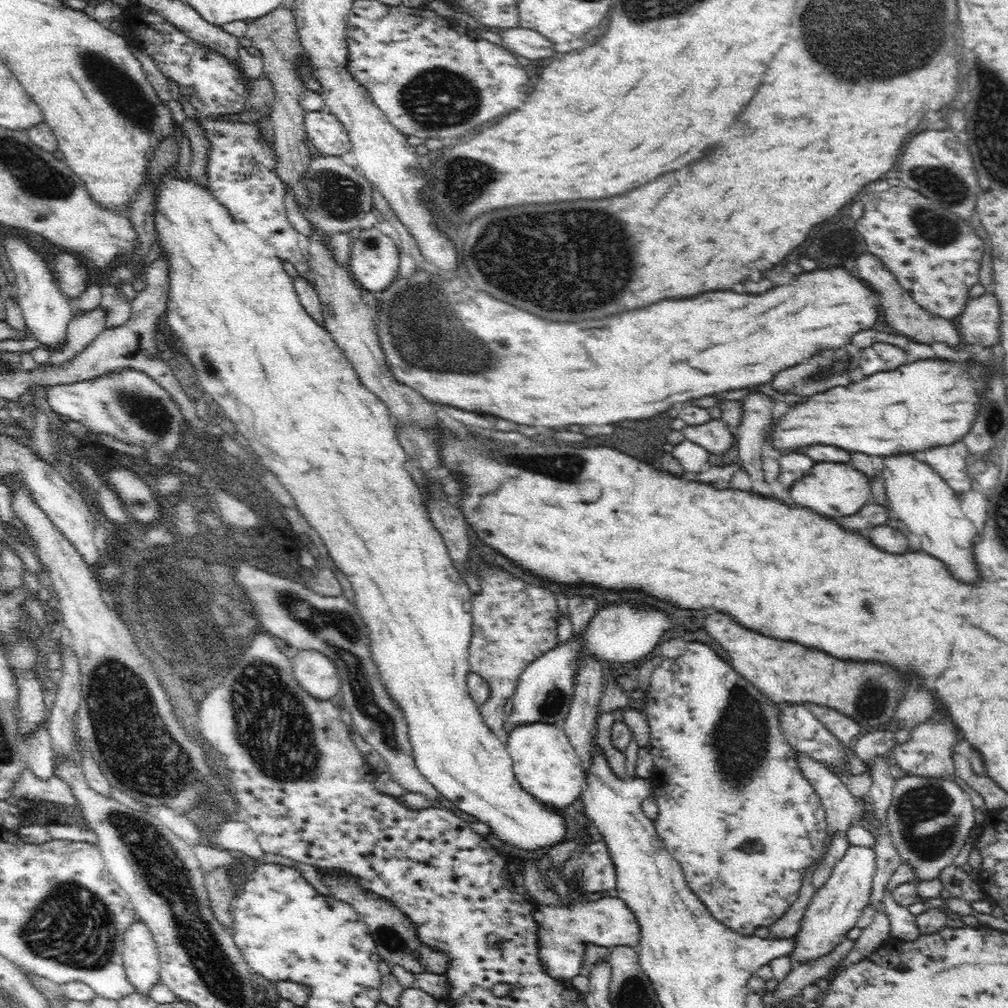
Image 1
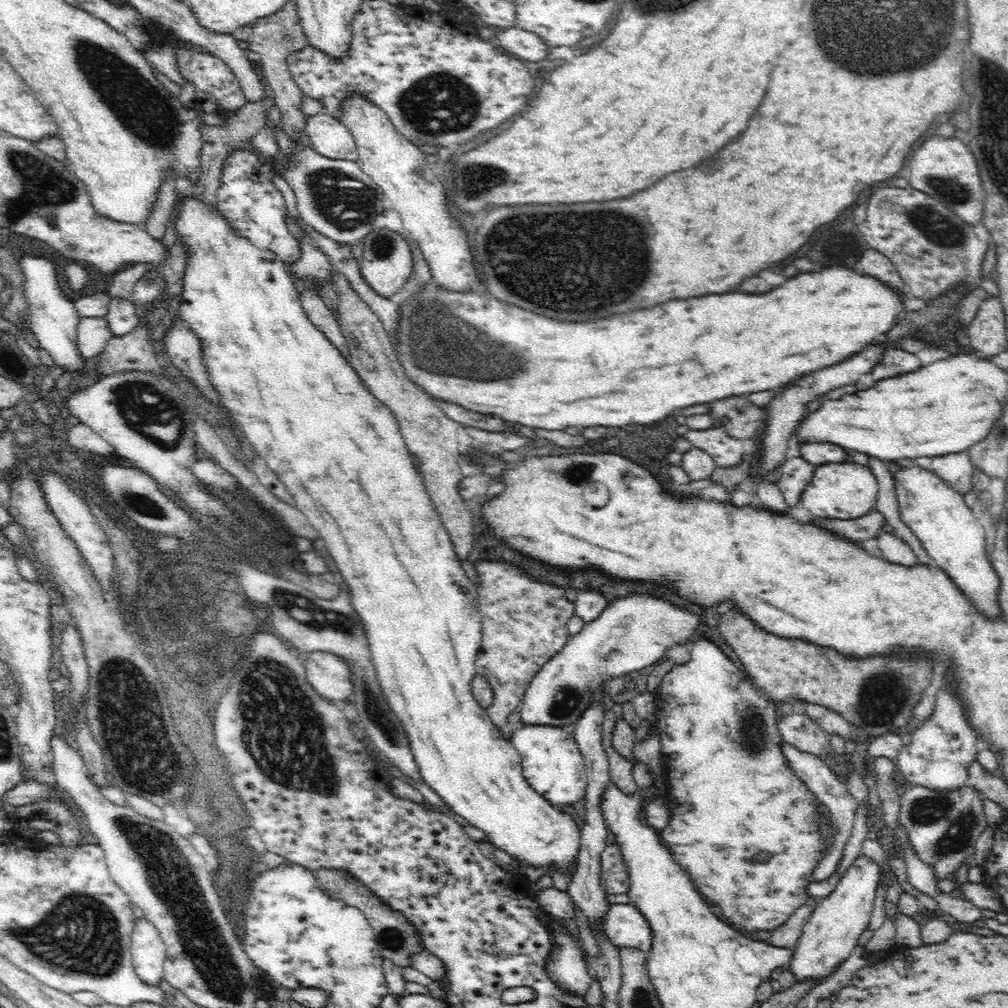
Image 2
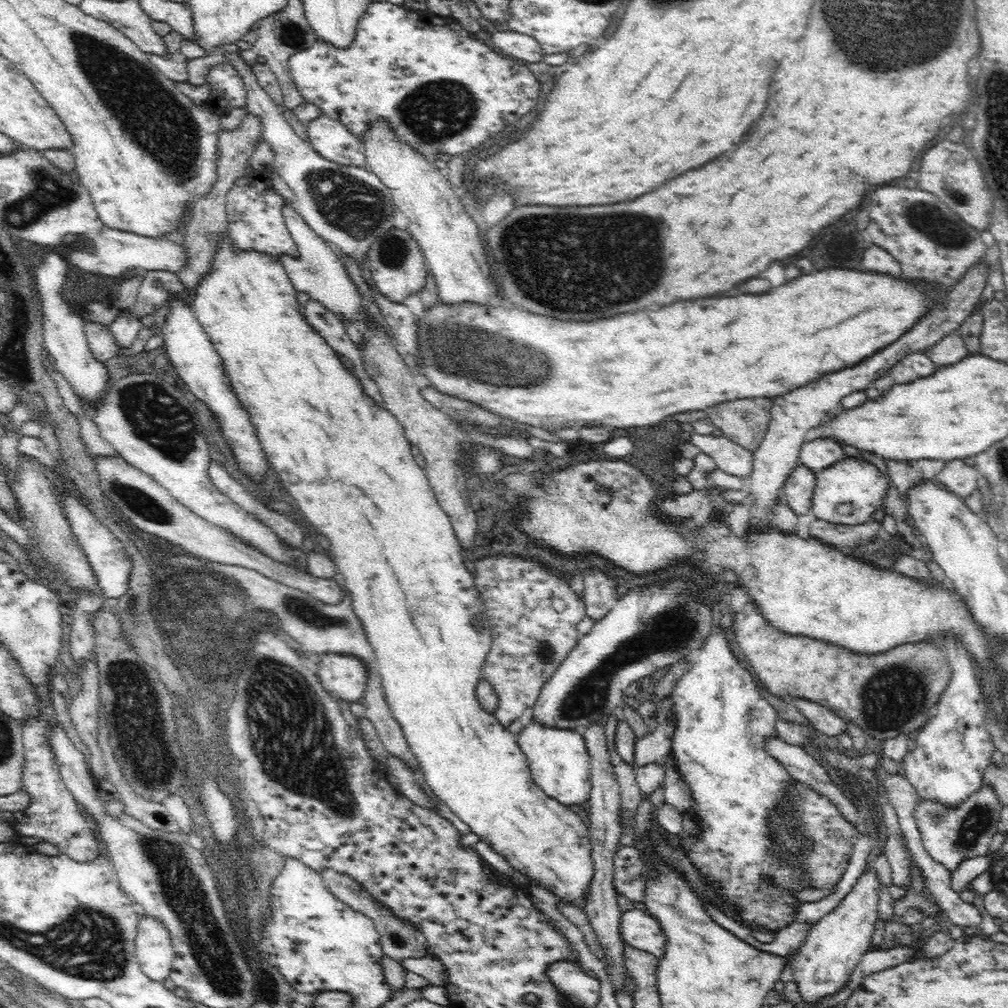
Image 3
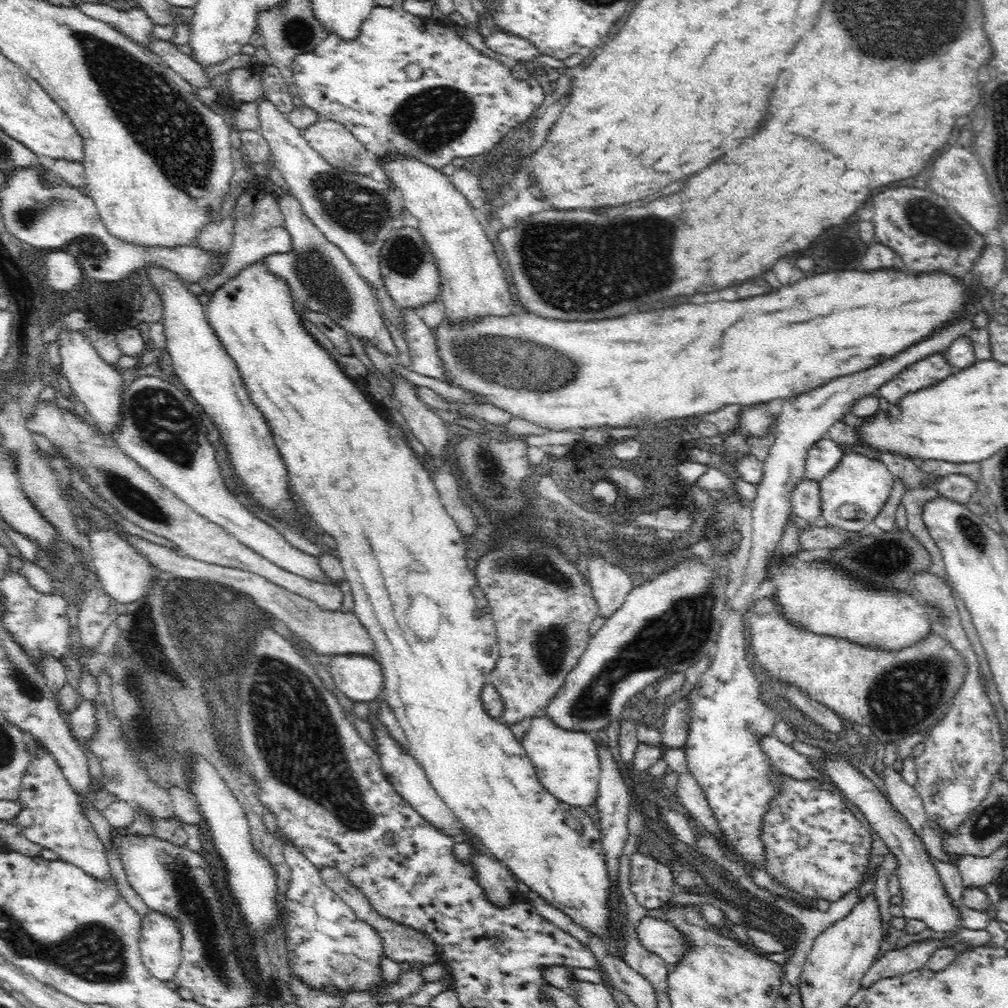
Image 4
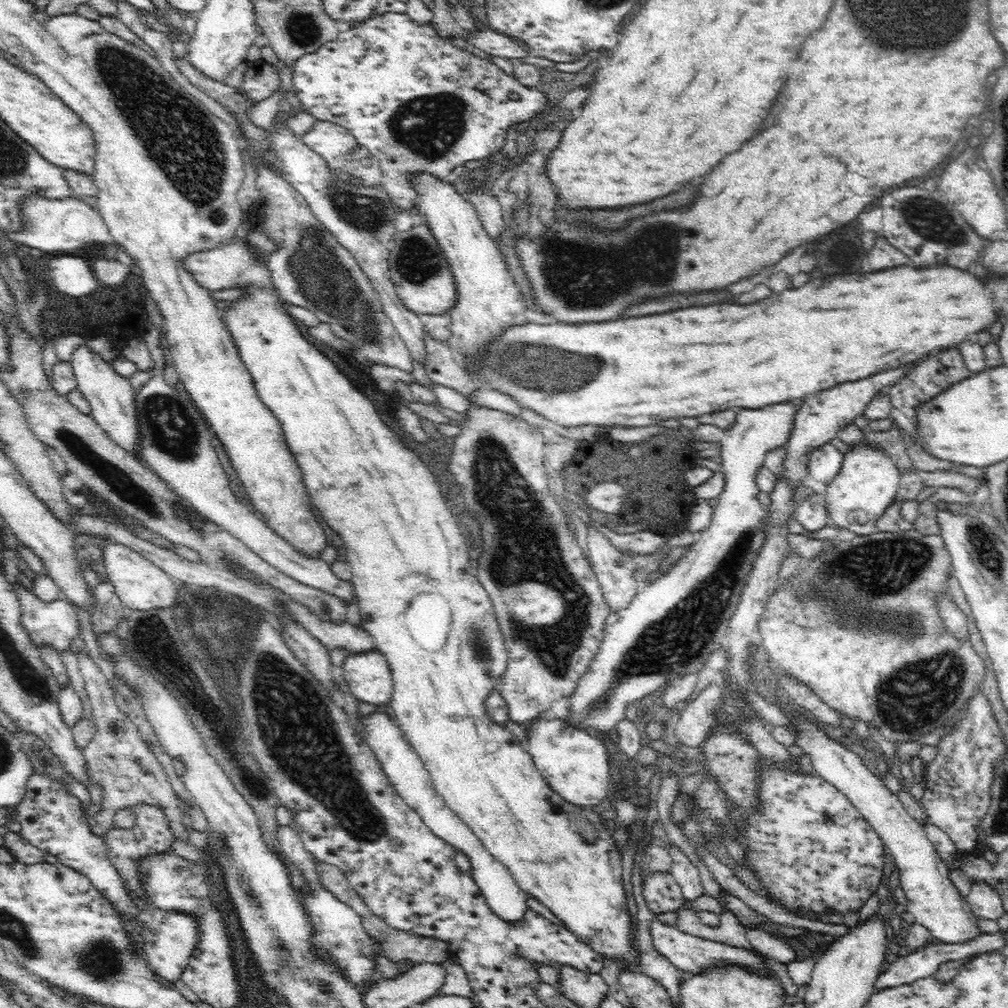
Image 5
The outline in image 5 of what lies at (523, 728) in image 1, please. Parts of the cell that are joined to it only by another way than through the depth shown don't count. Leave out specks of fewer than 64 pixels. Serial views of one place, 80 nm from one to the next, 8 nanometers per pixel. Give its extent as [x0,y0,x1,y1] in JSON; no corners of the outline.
[525,719,610,807]

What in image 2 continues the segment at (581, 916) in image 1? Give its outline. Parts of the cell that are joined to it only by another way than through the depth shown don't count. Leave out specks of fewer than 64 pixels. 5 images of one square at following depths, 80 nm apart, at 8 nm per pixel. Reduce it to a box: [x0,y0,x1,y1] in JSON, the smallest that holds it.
[546,904,646,999]

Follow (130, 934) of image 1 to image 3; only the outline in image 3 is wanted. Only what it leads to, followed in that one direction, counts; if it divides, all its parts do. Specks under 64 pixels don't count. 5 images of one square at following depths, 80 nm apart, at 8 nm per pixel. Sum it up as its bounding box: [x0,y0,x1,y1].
[135,917,175,981]

